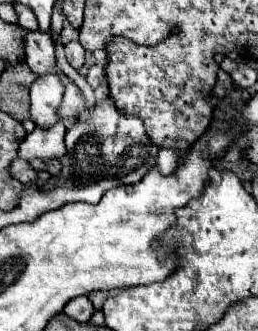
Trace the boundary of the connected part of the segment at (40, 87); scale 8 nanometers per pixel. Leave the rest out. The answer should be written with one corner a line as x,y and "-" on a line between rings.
55,76
37,78
31,84
31,120
37,126
51,126
57,122
55,108
63,98
63,84

